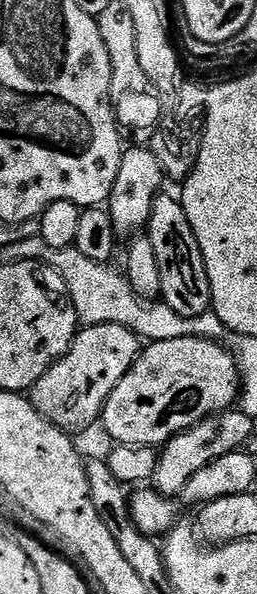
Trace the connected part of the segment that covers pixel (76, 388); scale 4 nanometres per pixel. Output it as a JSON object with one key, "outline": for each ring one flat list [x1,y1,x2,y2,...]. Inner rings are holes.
{"outline":[[104,323,81,327,69,346,69,352,53,362,31,389,35,409,63,432,87,430,92,423,100,420,107,397,115,385,123,381,142,350,143,343,139,336,123,325]]}

